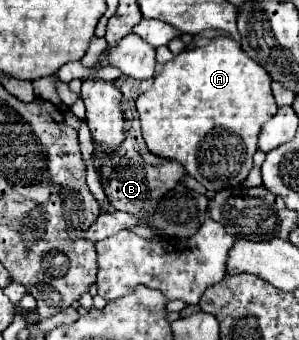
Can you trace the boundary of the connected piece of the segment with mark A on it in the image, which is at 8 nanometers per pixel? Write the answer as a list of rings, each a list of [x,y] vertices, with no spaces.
[[[216,36],[212,38],[206,46],[198,46],[198,48],[192,48],[192,50],[184,50],[180,52],[178,56],[174,56],[174,60],[166,62],[160,66],[160,72],[154,76],[154,84],[148,92],[144,92],[138,100],[136,100],[136,110],[140,114],[140,124],[142,124],[142,136],[146,140],[146,146],[148,150],[152,150],[156,156],[162,156],[162,158],[172,158],[172,160],[178,160],[182,166],[186,166],[186,172],[190,176],[194,176],[206,190],[224,190],[224,188],[232,188],[236,184],[240,184],[248,172],[252,170],[252,156],[254,152],[258,150],[258,132],[262,128],[262,124],[276,114],[276,102],[274,102],[274,96],[272,96],[272,90],[270,90],[270,78],[268,78],[268,72],[258,66],[252,58],[248,58],[248,54],[244,54],[244,50],[240,48],[240,44],[230,38],[230,36]]]

